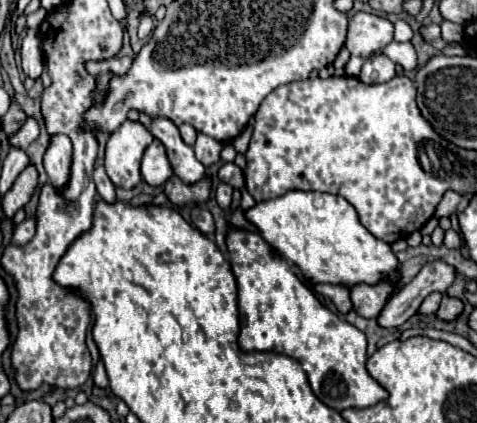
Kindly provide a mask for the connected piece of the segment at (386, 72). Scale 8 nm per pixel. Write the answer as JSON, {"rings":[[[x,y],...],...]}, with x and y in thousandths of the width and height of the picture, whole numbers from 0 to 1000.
{"rings":[[[790,128],[765,142],[753,189],[765,199],[803,199],[824,180],[828,180],[828,151],[807,128]]]}

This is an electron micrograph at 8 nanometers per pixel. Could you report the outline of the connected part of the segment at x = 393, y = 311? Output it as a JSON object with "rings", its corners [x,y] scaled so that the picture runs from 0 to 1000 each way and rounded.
{"rings":[[[908,615],[887,629],[887,638],[841,686],[795,742],[795,766],[803,775],[832,775],[853,761],[874,733],[887,704],[904,690],[933,690],[954,662],[954,634],[929,615]]]}

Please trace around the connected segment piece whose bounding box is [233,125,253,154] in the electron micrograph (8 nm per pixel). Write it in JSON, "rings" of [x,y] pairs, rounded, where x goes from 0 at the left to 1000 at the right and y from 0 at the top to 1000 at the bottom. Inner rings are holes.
{"rings":[[[526,296],[516,298],[516,303],[505,312],[505,317],[488,331],[488,343],[497,362],[514,364],[530,312],[530,300]]]}

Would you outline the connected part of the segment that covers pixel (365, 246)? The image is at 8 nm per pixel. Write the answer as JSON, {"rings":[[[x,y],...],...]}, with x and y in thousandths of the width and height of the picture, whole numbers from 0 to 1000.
{"rings":[[[610,449],[597,463],[539,482],[514,506],[543,534],[543,553],[556,572],[564,572],[589,610],[618,624],[652,667],[790,671],[816,662],[816,652],[841,634],[820,582],[786,563],[753,525],[748,496],[715,463]]]}

